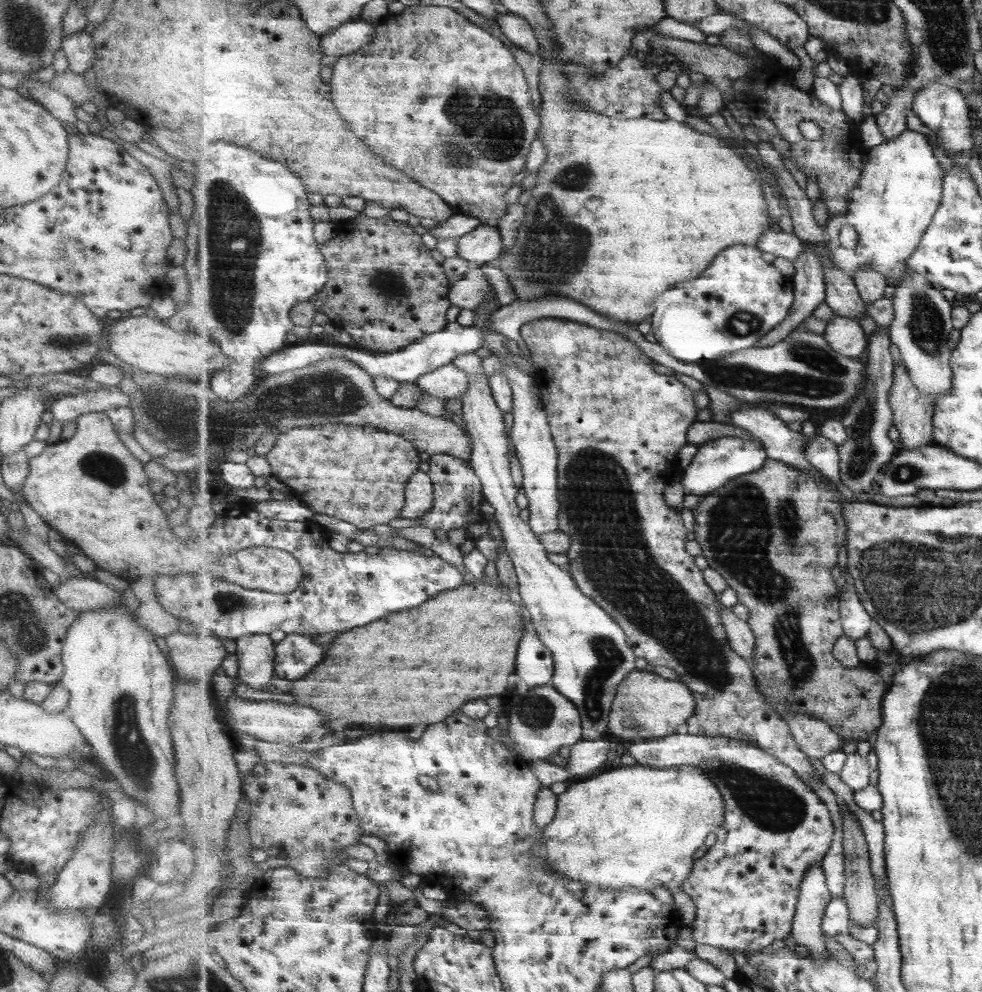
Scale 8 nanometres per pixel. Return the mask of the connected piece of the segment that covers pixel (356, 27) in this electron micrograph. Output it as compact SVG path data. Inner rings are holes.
M364 20L342 24L331 34L322 37L324 53L341 57L359 52L375 40L378 25Z

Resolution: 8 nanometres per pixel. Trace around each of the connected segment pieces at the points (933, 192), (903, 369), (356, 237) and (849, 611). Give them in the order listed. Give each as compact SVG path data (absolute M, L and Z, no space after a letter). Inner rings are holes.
M907 130L885 144L870 149L869 158L862 168L863 176L859 180L859 186L849 192L849 209L844 214L833 215L825 230L829 239L829 251L833 253L832 261L851 278L855 279L864 268L872 268L885 277L889 286L897 287L913 273L908 260L922 244L923 237L942 204L944 192L945 174L933 154L933 146L934 143L925 134ZM845 224L852 226L858 233L858 245L854 250L847 250L839 244L839 234Z
M897 364L894 374L894 385L890 390L889 404L893 409L893 422L900 432L900 441L903 448L915 450L923 446L935 444L934 442L934 412L935 402L922 393L911 380L910 372L905 364Z
M365 214L347 222L336 222L334 240L321 246L326 256L330 279L321 293L311 300L319 313L331 318L337 329L349 332L364 350L372 352L395 352L410 344L447 329L450 301L449 276L445 268L425 246L422 234L417 234L409 224L393 220L390 216L369 218Z
M842 562L843 569L847 573L847 583L845 584L845 591L841 594L840 615L842 616L844 634L852 639L859 640L870 636L874 620L859 600L853 577L848 572L848 566L844 563Z

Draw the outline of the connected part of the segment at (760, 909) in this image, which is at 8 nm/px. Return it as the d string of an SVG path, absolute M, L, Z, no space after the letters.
M677 733L659 740L628 743L627 748L638 764L651 768L694 764L714 780L726 798L726 819L717 828L713 845L699 848L694 871L684 885L683 891L697 906L694 920L688 924L696 944L711 944L731 952L738 950L747 956L769 947L775 940L791 936L806 873L816 862L822 862L834 841L831 811L813 788L776 756L745 740Z

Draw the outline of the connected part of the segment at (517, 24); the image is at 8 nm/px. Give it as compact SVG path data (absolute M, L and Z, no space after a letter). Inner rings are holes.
M513 13L502 15L497 20L502 31L509 37L509 40L519 48L531 54L541 53L538 36L534 28L524 18Z

